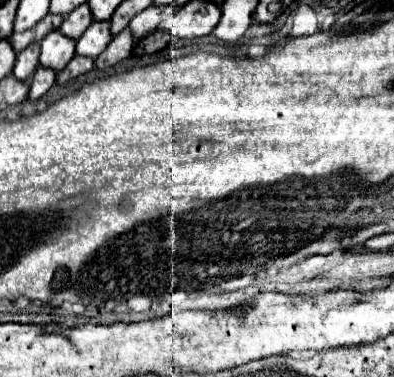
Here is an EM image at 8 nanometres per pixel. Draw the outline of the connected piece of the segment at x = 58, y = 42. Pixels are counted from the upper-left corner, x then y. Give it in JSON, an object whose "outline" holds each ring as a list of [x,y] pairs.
{"outline":[[[51,31],[43,41],[41,41],[41,55],[39,63],[43,67],[53,69],[59,73],[75,55],[75,41],[61,35],[59,31]]]}

